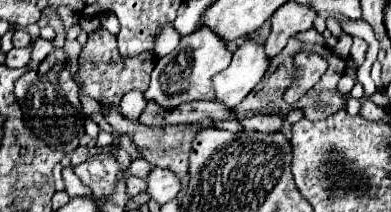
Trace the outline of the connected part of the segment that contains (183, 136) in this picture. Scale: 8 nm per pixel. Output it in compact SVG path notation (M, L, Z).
M104 108L104 116L106 122L120 134L126 134L142 152L146 152L146 160L152 166L160 166L160 168L168 168L174 170L182 182L182 191L185 191L189 182L189 156L194 136L198 134L200 128L212 128L216 124L216 120L204 118L198 124L180 124L180 126L164 126L164 128L148 128L144 124L140 124L138 120L126 120L122 118L122 114L118 112L120 108Z

